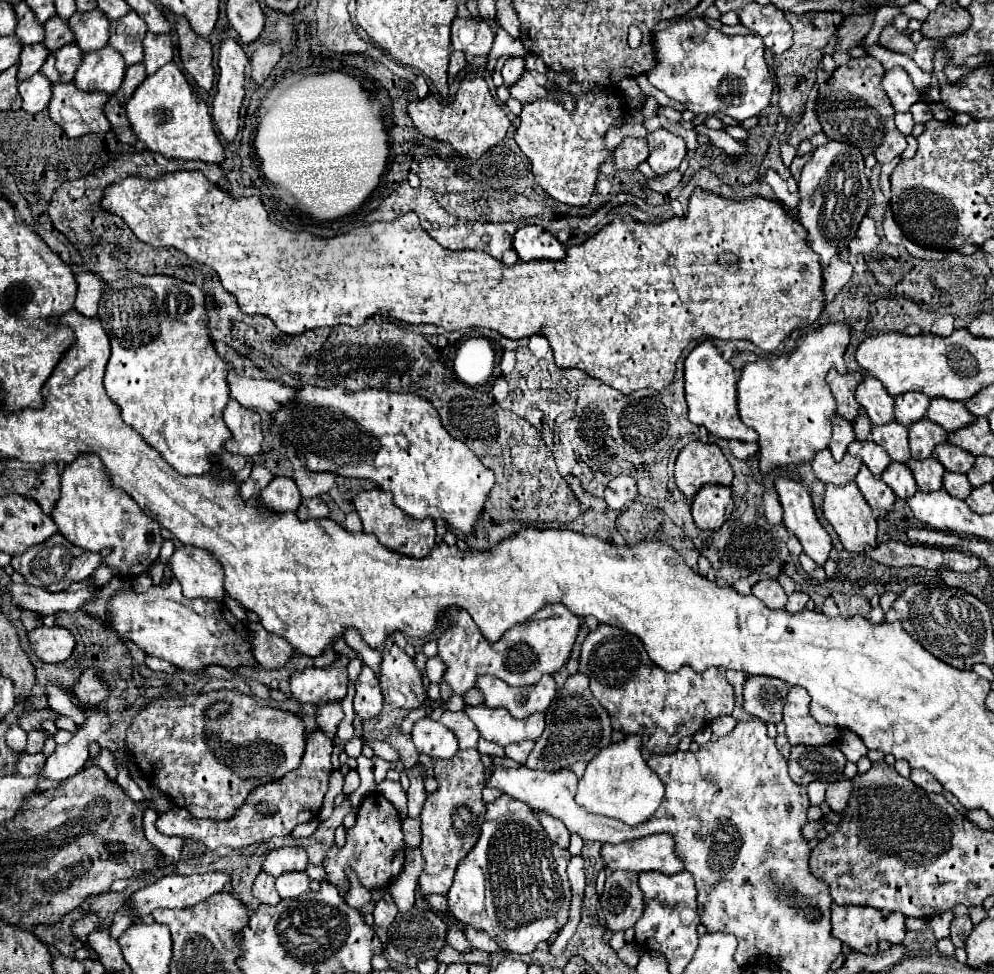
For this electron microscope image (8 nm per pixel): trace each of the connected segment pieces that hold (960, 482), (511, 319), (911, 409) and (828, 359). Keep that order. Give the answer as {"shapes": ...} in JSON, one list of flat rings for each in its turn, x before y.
{"shapes":[[[945,473,945,479,943,479,943,489,953,495,953,497,959,497,959,499,967,499,969,493,971,493,971,483,967,479,967,475,963,473]],[[177,171,171,175,163,175,159,179,143,179,143,177,125,177,123,181,111,183,103,191,101,209,113,215,119,215,127,227,135,233,135,237,151,247,175,247,183,253,187,253,197,263,209,265,217,271,223,287,237,297,239,309,247,315,265,315,269,317,279,331,287,331,291,335,317,329,317,327,335,327,335,325,351,325,361,327,369,317,373,315,387,315,391,319,419,325,419,323,431,323,441,325,445,331,459,331,465,327,485,327,501,333,507,339,523,339,531,335,545,335,553,353,555,353,555,365,557,367,577,367,585,371,587,375,603,381,605,385,621,391,623,395,629,395,637,389,665,389,669,383,673,383,675,377,675,365,681,357,683,349,693,339,701,337,715,337,723,341,735,341,745,339,755,343,763,351,773,351,793,329,811,325,823,311,825,295,823,295,823,277,821,277,821,265,819,257,811,251,805,237,807,231,801,227,797,219,793,219,789,213,785,213,783,205,777,201,767,201,761,197,753,197,741,203,727,201,719,195,713,195,709,191,695,191,689,199,689,213,687,217,679,219,673,217,669,221,657,223,657,225,645,225,633,221,629,215,617,215,613,223,605,225,597,235,587,239,583,245,575,245,567,249,567,257,563,261,519,261,513,267,505,265,503,261,493,259,487,253,481,251,449,251,441,247,435,239,431,239,423,227,419,225,419,217,415,213,407,213,395,221,389,223,373,223,369,227,359,227,355,231,349,231,347,235,339,235,333,239,321,239,311,237,305,233,291,233,277,225,273,225,267,219,267,211,259,197,233,197,225,191,221,191,217,185,213,185,201,171]],[[903,393,895,397,895,419,903,425,911,425,927,415,929,397,923,393]],[[845,321,823,325,811,333,805,333,799,337,797,347,791,355,779,357,775,361,757,361,747,363,741,371,739,379,739,415,741,421,755,429,759,433,759,463,761,473,769,475,775,467,781,465,799,465,809,463,813,455,829,445,831,439,831,419,835,417,837,403,825,383,825,377,829,369,835,369,839,373,847,373,845,367,845,351,851,341,851,327]]]}

